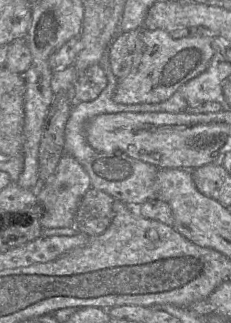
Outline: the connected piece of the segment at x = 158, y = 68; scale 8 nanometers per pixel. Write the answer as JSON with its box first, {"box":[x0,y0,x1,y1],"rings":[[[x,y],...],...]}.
{"box":[114,29,215,104],"rings":[[[143,29],[142,49],[136,53],[130,73],[119,80],[114,101],[137,104],[160,103],[169,99],[181,86],[206,71],[215,55],[212,40],[213,38],[200,34],[176,39],[163,29]]]}

